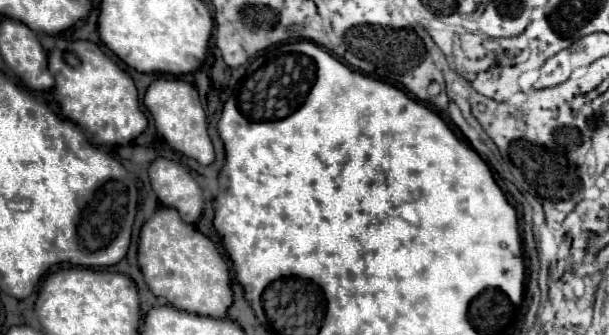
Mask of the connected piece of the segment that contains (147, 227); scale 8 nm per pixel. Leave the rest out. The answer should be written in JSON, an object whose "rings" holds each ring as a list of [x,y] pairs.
{"rings":[[[159,208],[151,220],[143,224],[139,236],[139,268],[149,290],[155,296],[167,298],[171,306],[211,318],[227,316],[233,302],[229,268],[215,244],[193,226],[181,222],[177,210]]]}

